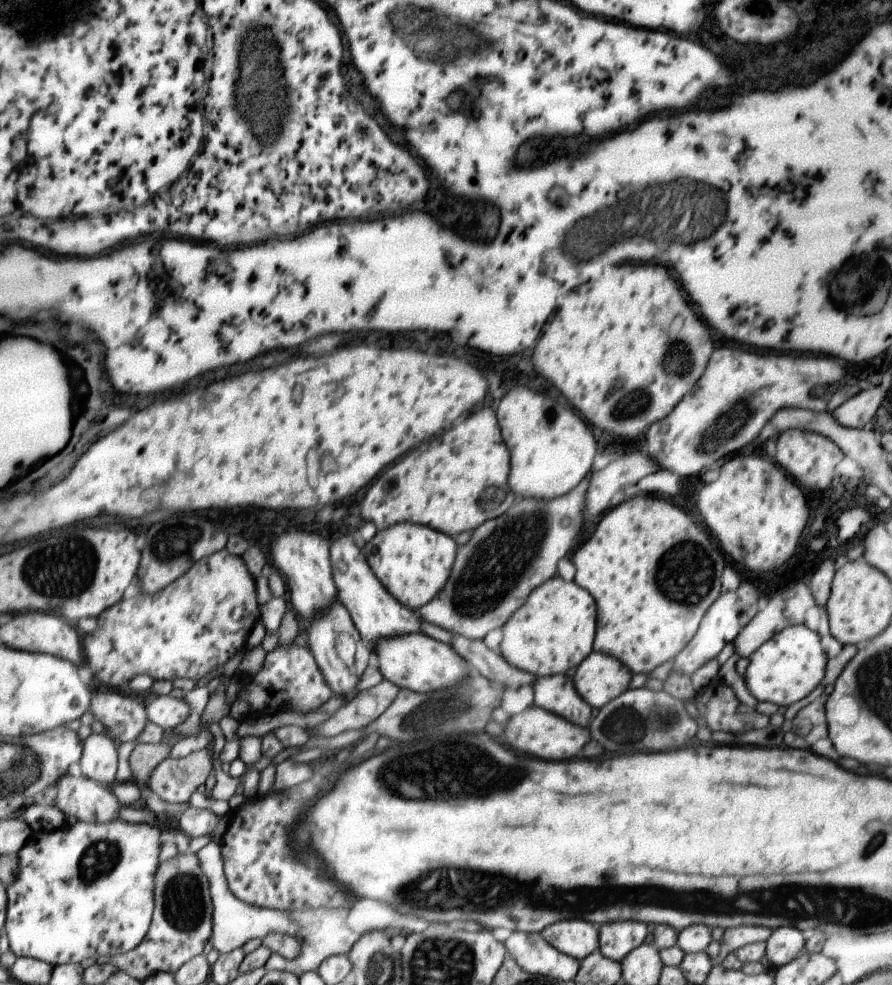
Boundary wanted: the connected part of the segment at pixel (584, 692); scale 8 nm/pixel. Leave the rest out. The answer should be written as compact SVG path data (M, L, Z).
M590 652L573 674L579 696L598 709L622 695L629 687L632 675L621 661L606 653Z

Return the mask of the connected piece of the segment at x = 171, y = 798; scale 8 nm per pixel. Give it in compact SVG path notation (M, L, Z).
M201 747L199 751L192 752L183 758L167 756L157 766L157 770L151 774L149 787L145 792L154 793L158 798L171 802L171 804L187 804L191 796L197 792L197 788L201 788L215 770L215 762L213 762L213 754L210 749L211 747Z

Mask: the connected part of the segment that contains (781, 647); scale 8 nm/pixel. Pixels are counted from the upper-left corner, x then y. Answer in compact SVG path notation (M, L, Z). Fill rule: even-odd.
M787 626L761 644L747 658L742 680L747 692L759 702L772 702L782 710L793 702L801 702L823 676L825 654L819 646L819 636L805 626Z

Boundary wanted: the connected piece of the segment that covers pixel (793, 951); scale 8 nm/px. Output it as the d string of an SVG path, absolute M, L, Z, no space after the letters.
M791 926L771 929L764 942L764 955L770 966L781 967L790 963L805 946L804 932Z

